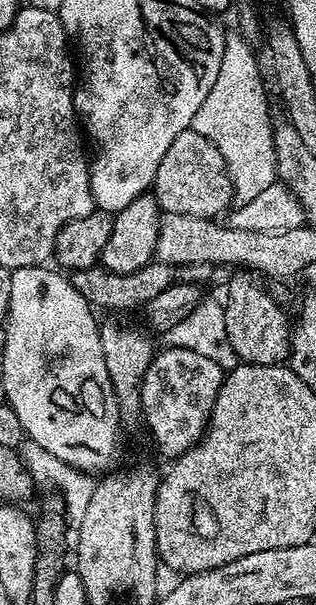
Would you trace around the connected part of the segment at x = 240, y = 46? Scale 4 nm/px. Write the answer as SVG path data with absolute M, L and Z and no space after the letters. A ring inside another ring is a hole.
M230 29L226 31L224 57L220 60L220 74L204 97L204 105L196 112L192 130L210 139L212 145L224 157L226 171L234 183L234 193L239 204L264 193L278 177L274 152L274 123L270 119L270 107L266 104L266 89L258 73L251 42Z

